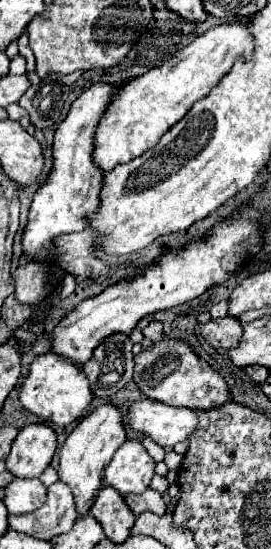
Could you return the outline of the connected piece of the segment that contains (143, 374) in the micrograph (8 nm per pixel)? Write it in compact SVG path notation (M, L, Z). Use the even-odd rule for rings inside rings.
M163 339L153 343L149 349L135 355L133 381L139 391L159 403L187 409L213 409L229 401L229 389L221 375L217 375L207 361L199 359L191 347L181 339Z

